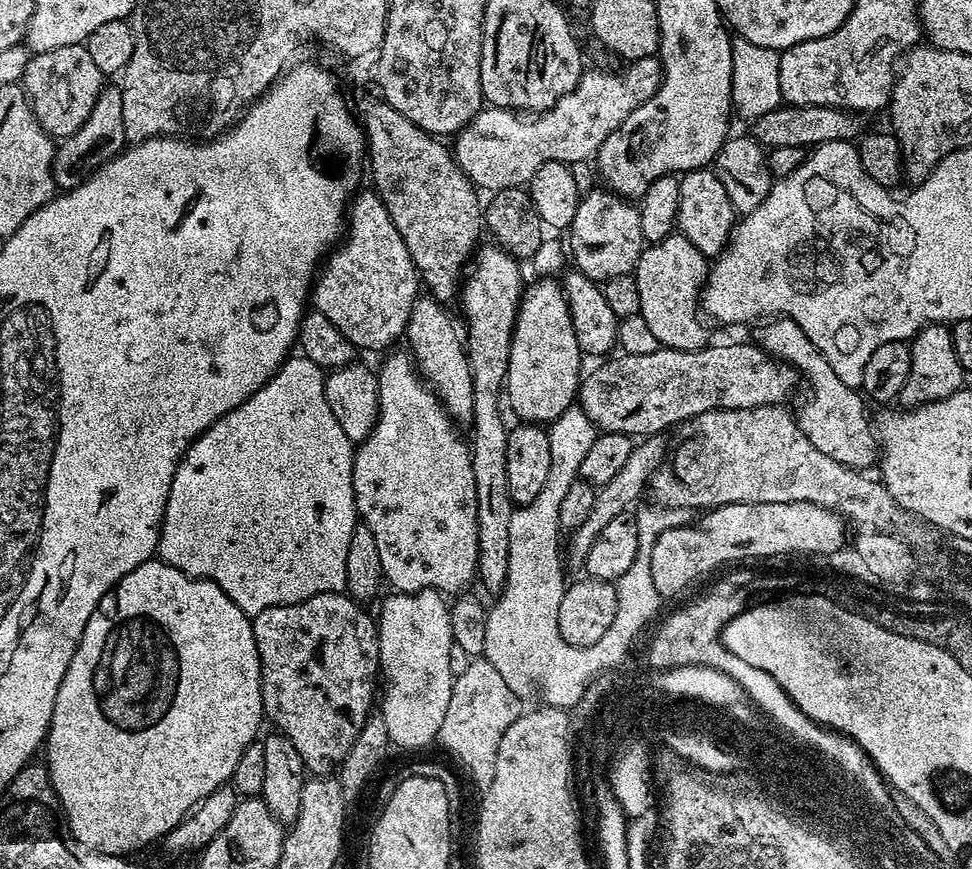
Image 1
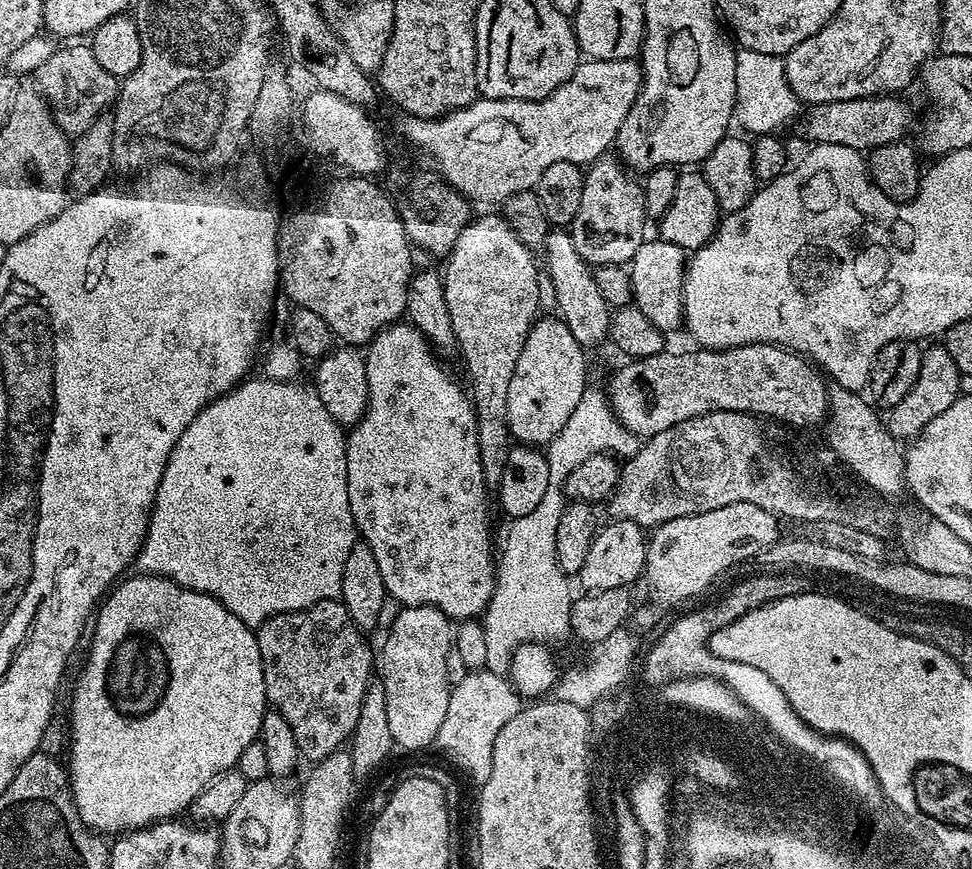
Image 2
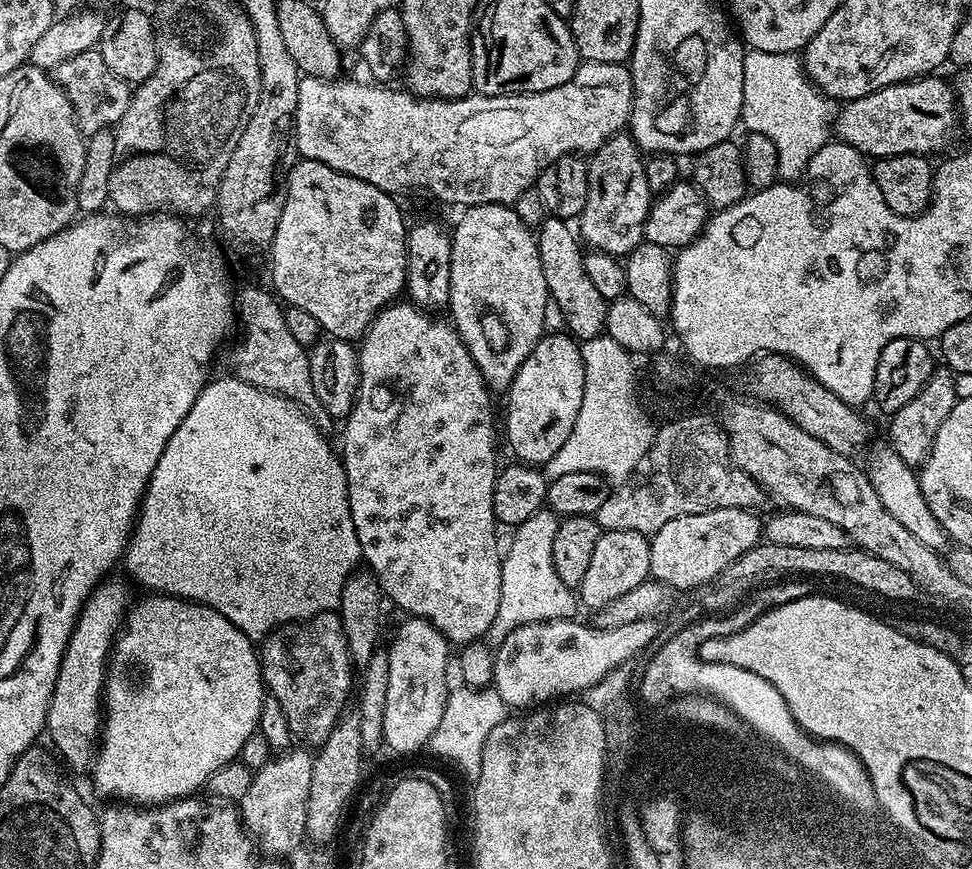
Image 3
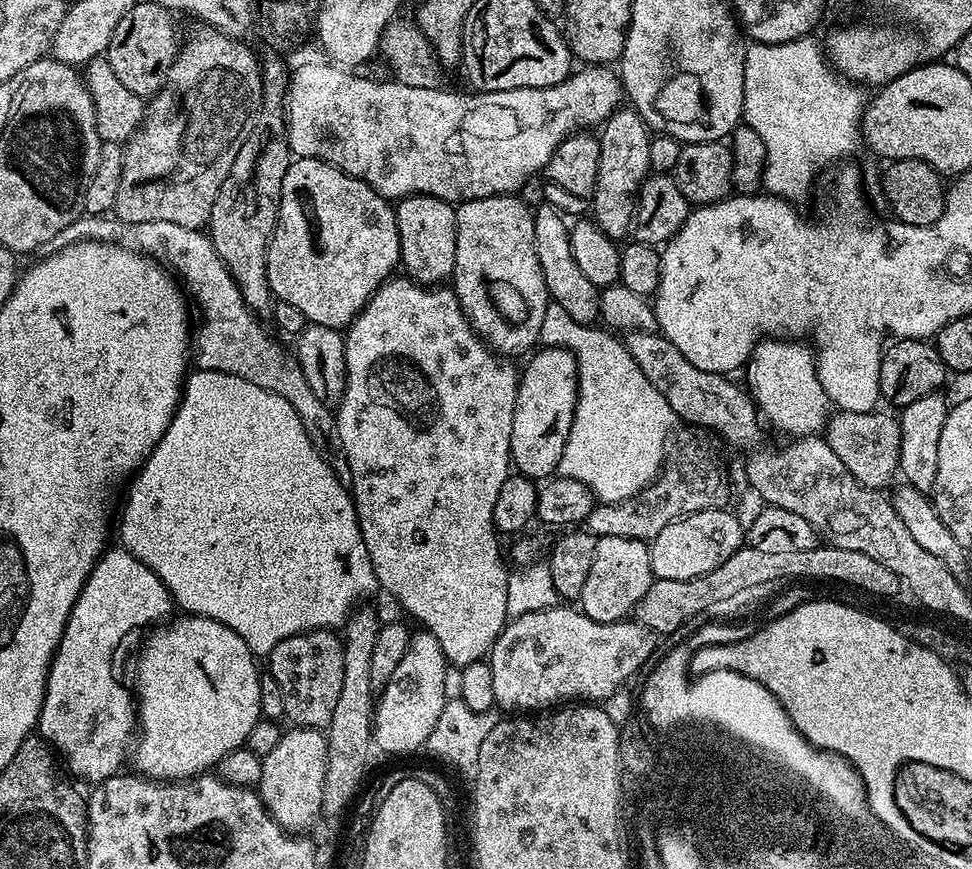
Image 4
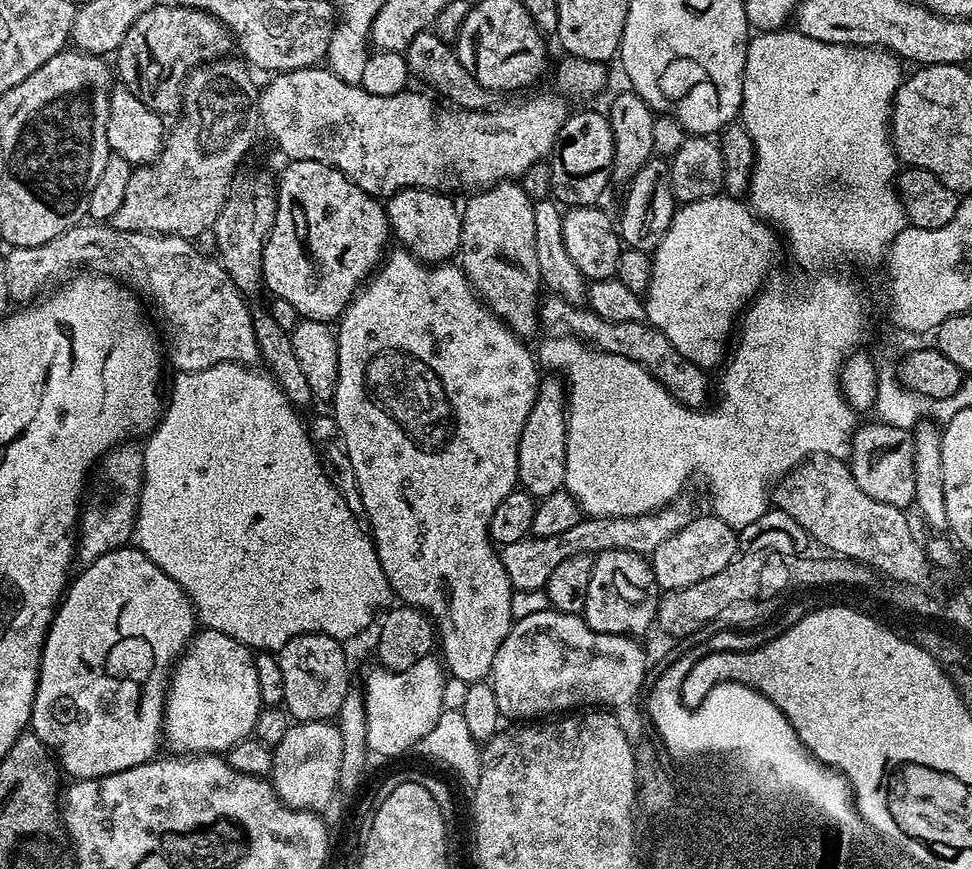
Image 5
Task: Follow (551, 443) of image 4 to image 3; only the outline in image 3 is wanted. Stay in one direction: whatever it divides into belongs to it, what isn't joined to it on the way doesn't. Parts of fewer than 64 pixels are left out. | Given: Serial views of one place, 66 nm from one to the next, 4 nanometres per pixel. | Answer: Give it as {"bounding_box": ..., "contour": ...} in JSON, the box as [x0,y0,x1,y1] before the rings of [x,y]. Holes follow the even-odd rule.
{"bounding_box":[502,330,584,466],"contour":[[[556,330],[545,334],[530,350],[530,358],[522,362],[518,374],[514,374],[512,385],[508,387],[508,413],[502,416],[502,432],[508,435],[508,444],[517,461],[521,464],[546,466],[558,450],[570,438],[570,430],[574,430],[574,422],[578,422],[578,410],[582,410],[582,390],[584,389],[584,363],[580,353],[580,344],[571,335]]]}

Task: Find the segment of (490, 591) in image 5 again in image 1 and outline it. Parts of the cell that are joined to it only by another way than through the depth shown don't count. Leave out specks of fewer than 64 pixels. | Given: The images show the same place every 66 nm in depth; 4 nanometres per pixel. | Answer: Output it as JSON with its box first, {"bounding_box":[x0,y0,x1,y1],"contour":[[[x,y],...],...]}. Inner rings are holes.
{"bounding_box":[352,350,478,594],"contour":[[[401,350],[401,352],[393,351],[391,354],[393,356],[388,356],[384,360],[384,365],[378,368],[378,379],[380,381],[380,417],[376,419],[376,425],[370,430],[370,434],[361,442],[355,449],[354,455],[352,457],[352,485],[354,486],[354,498],[356,499],[356,515],[370,530],[370,534],[374,534],[374,543],[378,545],[378,558],[382,562],[382,574],[384,575],[384,580],[387,583],[393,584],[393,589],[396,592],[421,592],[427,588],[432,588],[434,591],[441,594],[449,594],[448,592],[456,592],[452,594],[460,594],[465,591],[464,588],[468,583],[475,581],[478,576],[478,569],[476,563],[478,562],[478,498],[474,494],[474,466],[472,465],[472,450],[467,439],[464,440],[455,432],[457,429],[454,427],[453,421],[450,419],[447,412],[444,410],[444,405],[436,399],[431,388],[428,387],[427,383],[418,375],[415,367],[414,361],[407,351]]]}

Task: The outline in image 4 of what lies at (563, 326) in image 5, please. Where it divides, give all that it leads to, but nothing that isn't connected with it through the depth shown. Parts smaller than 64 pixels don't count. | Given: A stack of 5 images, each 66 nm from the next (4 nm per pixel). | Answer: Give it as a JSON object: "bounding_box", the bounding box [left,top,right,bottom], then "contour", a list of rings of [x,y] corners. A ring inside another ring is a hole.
{"bounding_box":[623,331,761,448],"contour":[[[659,331],[630,332],[623,337],[623,344],[628,348],[630,358],[646,374],[650,386],[670,402],[670,410],[675,412],[681,421],[688,424],[701,424],[704,428],[713,428],[728,444],[736,448],[752,448],[760,440],[761,417],[758,415],[756,403],[751,395],[740,388],[727,375],[698,370],[698,366],[690,366],[685,356],[679,352],[678,346],[661,336]]]}

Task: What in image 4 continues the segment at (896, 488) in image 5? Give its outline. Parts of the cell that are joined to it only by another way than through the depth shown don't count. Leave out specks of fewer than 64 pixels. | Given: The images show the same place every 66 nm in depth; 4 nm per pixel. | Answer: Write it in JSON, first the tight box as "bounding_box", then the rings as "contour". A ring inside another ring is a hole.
{"bounding_box":[826,410,900,490],"contour":[[[873,410],[870,412],[837,411],[835,415],[827,421],[826,439],[830,450],[834,450],[834,454],[838,454],[838,458],[842,458],[846,470],[850,470],[850,474],[854,474],[854,478],[859,484],[867,488],[884,490],[884,487],[886,487],[892,479],[897,479],[898,476],[898,469],[900,467],[900,422],[895,415],[887,416],[886,413],[880,411],[881,410]]]}

